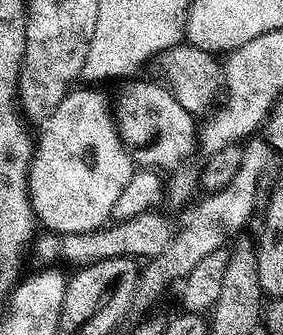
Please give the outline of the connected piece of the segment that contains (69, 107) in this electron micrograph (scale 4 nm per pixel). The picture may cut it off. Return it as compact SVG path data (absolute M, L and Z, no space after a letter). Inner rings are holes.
M98 87L71 88L66 98L45 118L42 135L36 139L34 159L30 165L30 202L37 222L56 235L92 232L111 220L110 212L136 172L131 150L116 128L116 113Z

